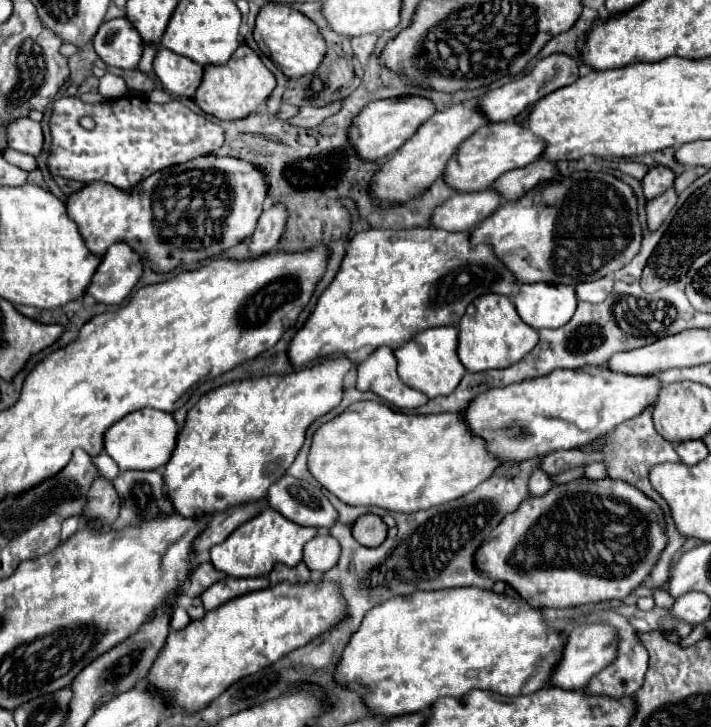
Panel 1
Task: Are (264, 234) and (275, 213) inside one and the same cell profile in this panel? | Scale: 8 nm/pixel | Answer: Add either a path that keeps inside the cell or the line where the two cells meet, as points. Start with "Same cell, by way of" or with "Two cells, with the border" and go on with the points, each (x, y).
Same cell, by way of (266, 218)

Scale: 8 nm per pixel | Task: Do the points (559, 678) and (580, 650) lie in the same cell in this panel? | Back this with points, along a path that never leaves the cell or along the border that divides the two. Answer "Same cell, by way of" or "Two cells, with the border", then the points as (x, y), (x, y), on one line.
Same cell, by way of (570, 665)

